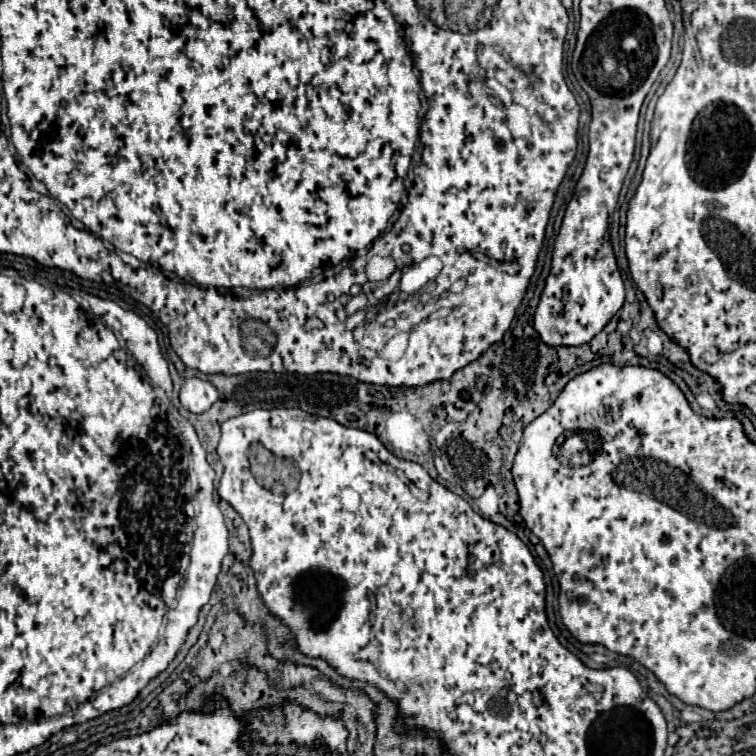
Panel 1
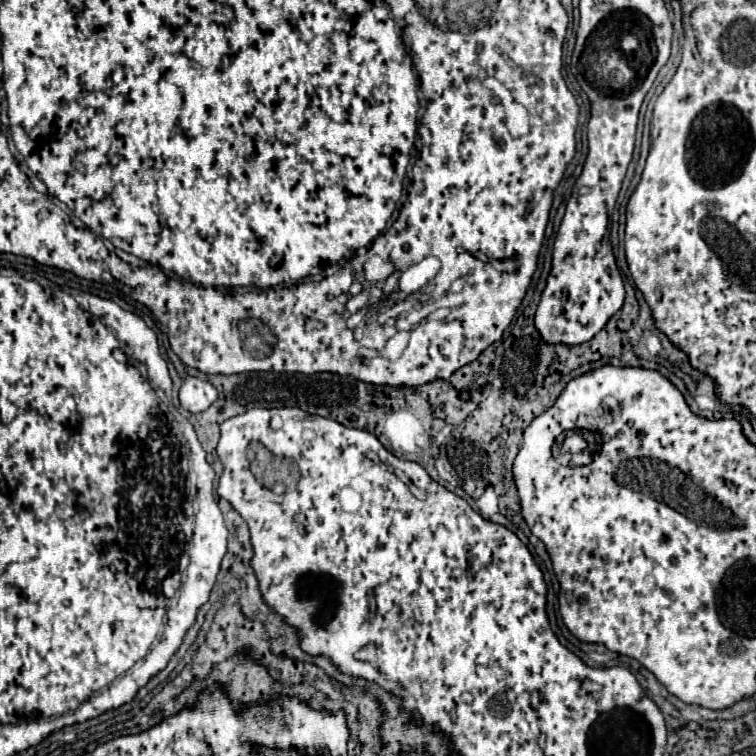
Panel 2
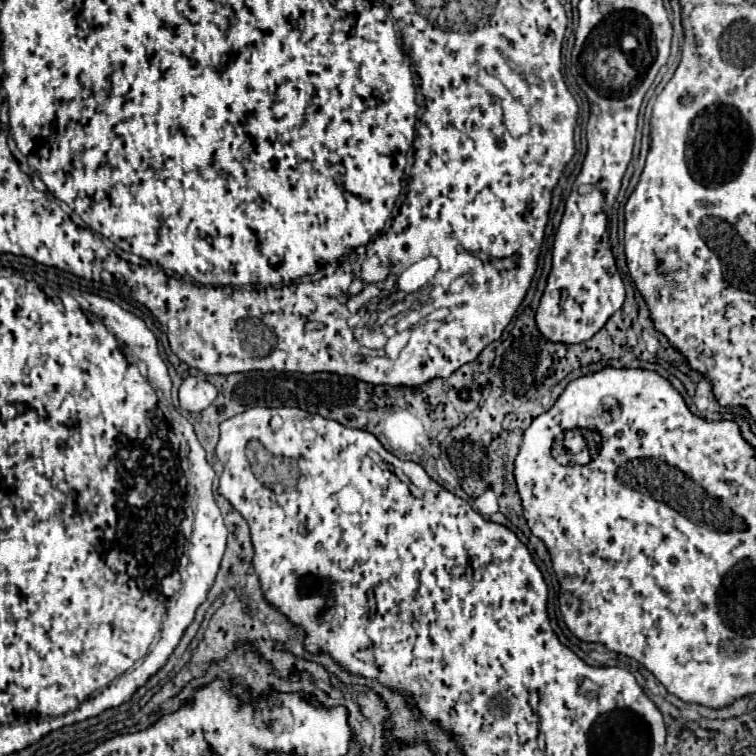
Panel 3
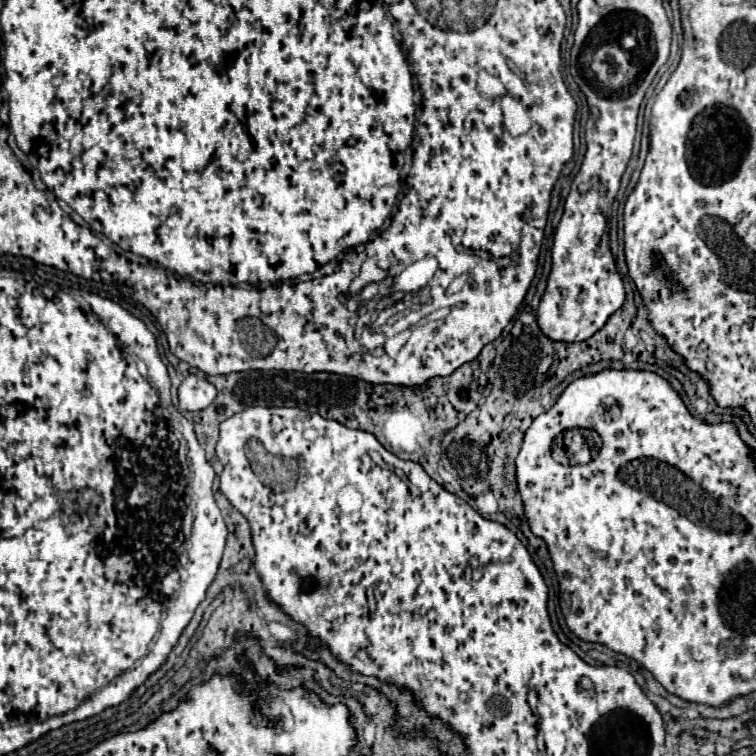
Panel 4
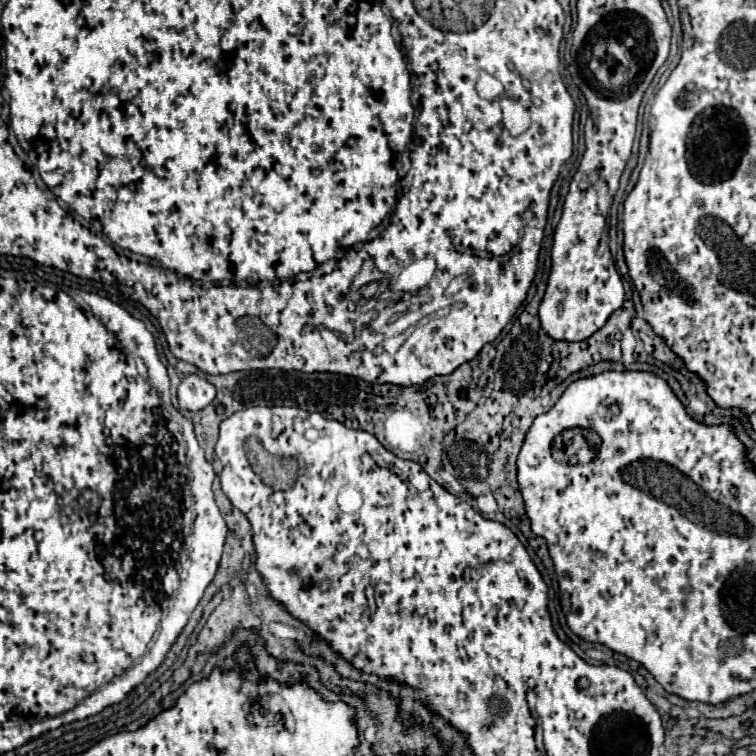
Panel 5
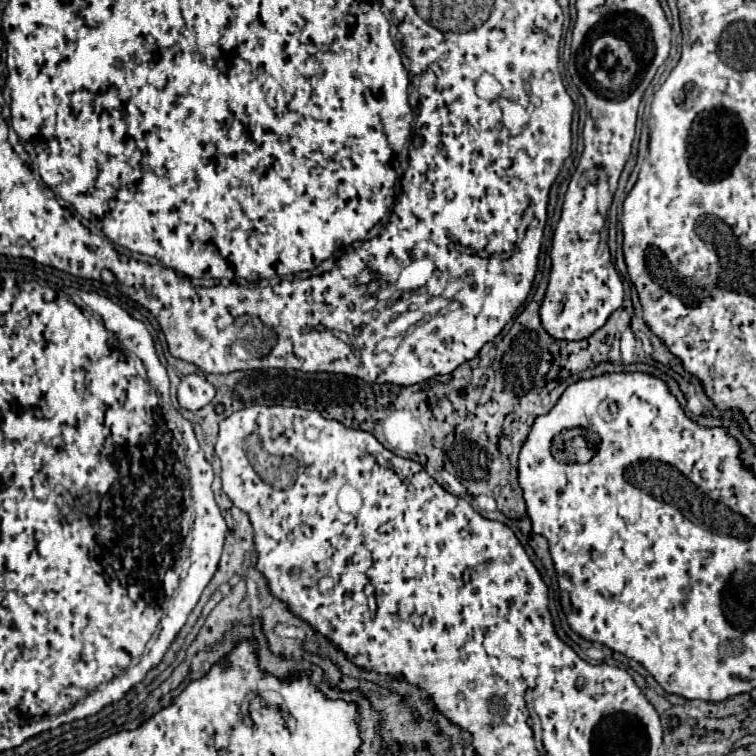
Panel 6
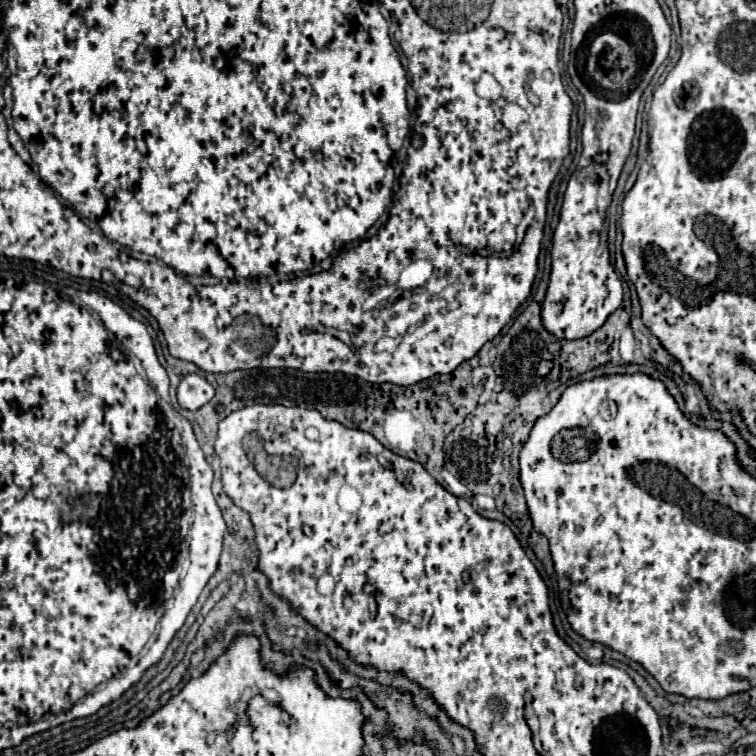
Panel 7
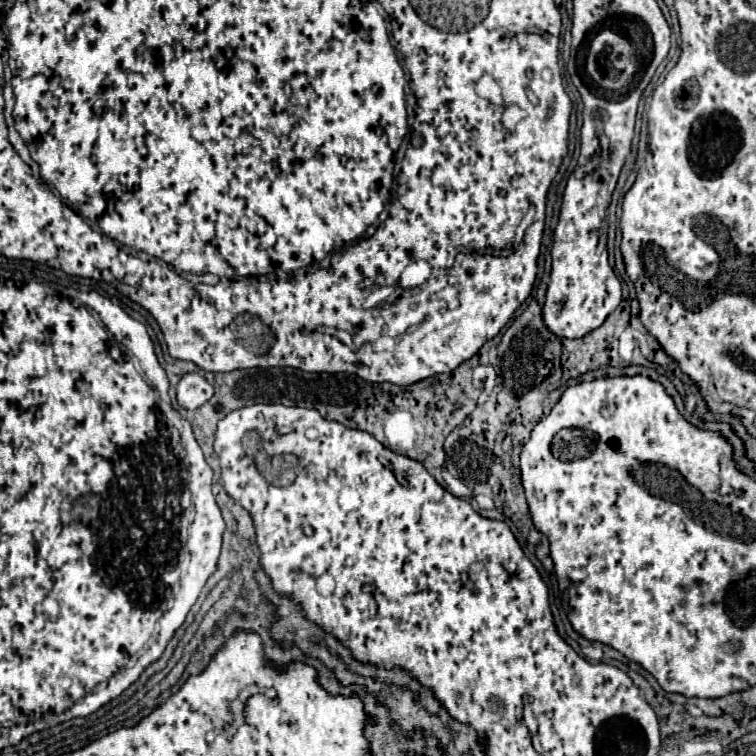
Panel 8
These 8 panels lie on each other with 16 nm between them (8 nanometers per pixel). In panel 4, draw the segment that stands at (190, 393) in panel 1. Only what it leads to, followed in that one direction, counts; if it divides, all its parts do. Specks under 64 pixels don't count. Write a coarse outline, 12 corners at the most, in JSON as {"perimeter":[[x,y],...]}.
{"perimeter":[[198,376],[178,388],[180,408],[200,412],[216,398],[216,388]]}

